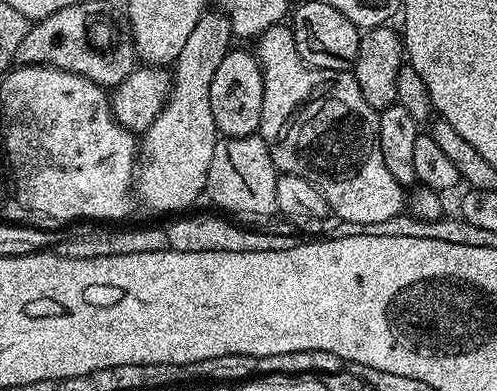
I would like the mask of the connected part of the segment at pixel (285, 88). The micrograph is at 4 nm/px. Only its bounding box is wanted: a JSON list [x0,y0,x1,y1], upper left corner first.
[254,24,318,155]

